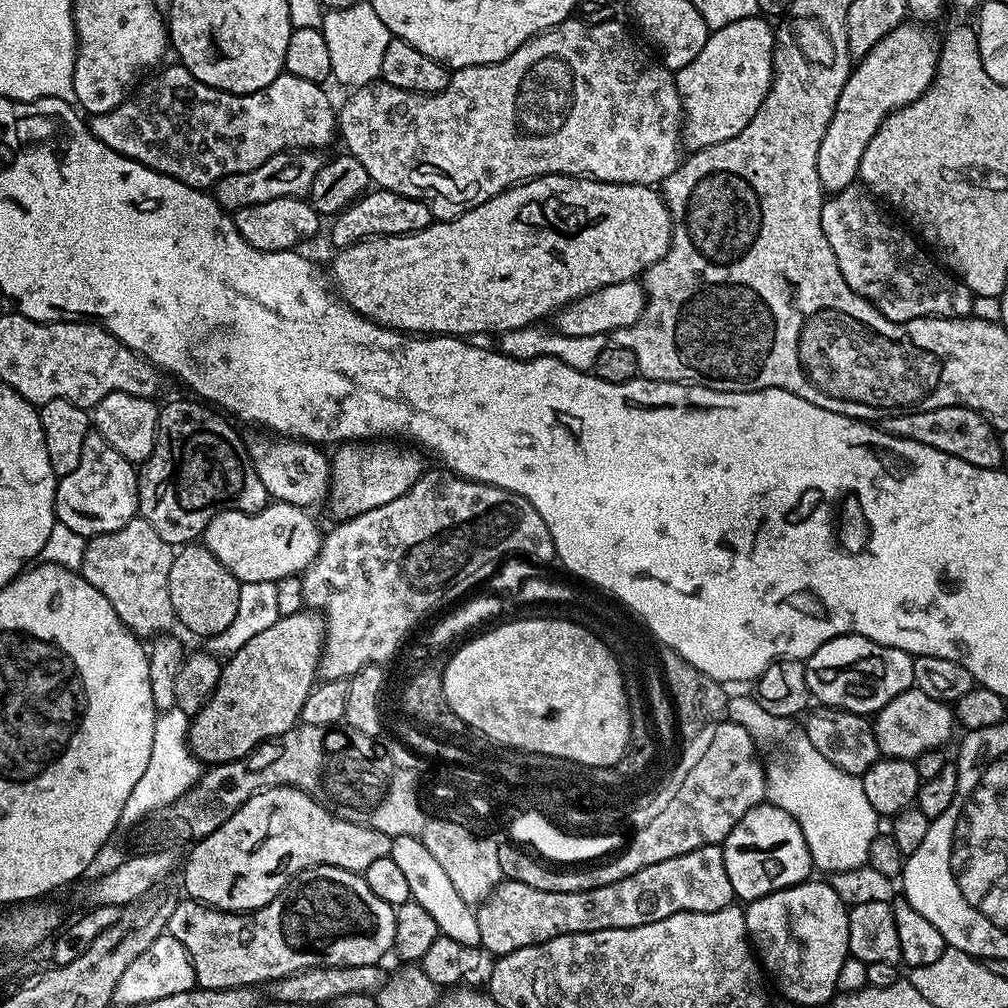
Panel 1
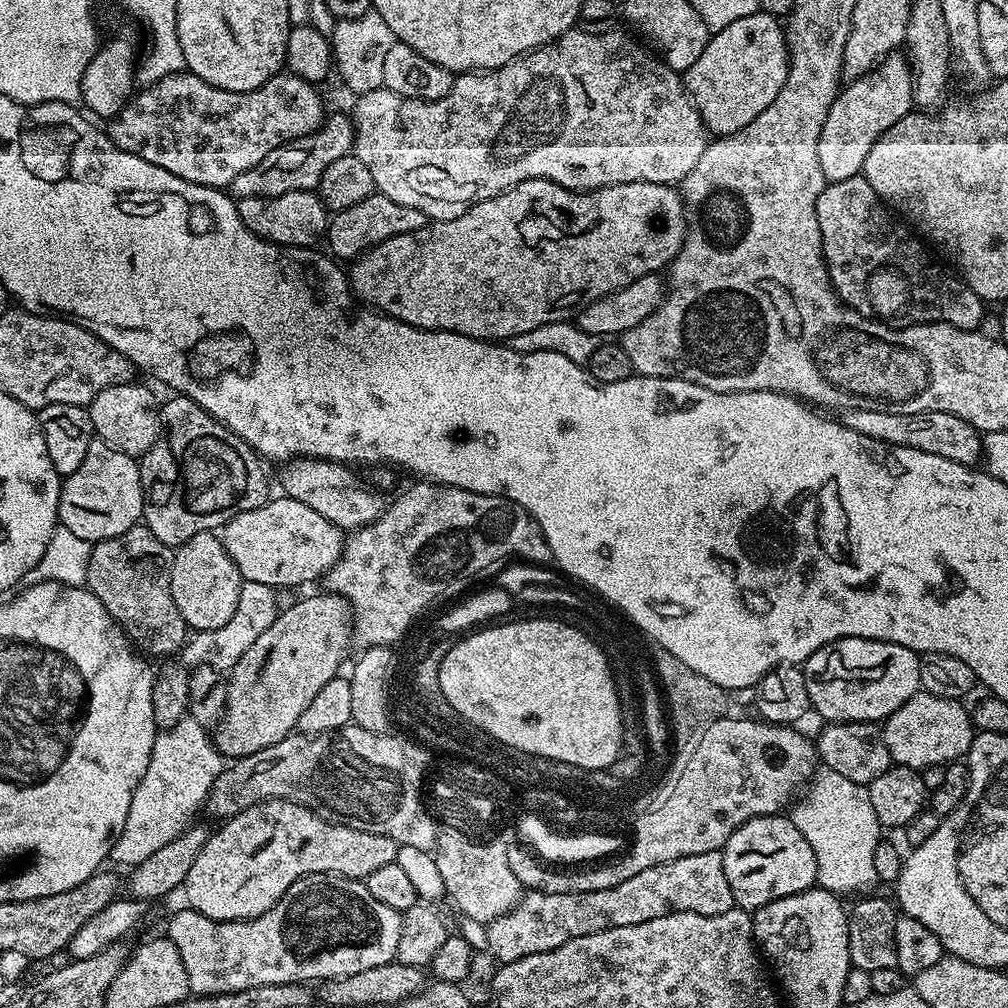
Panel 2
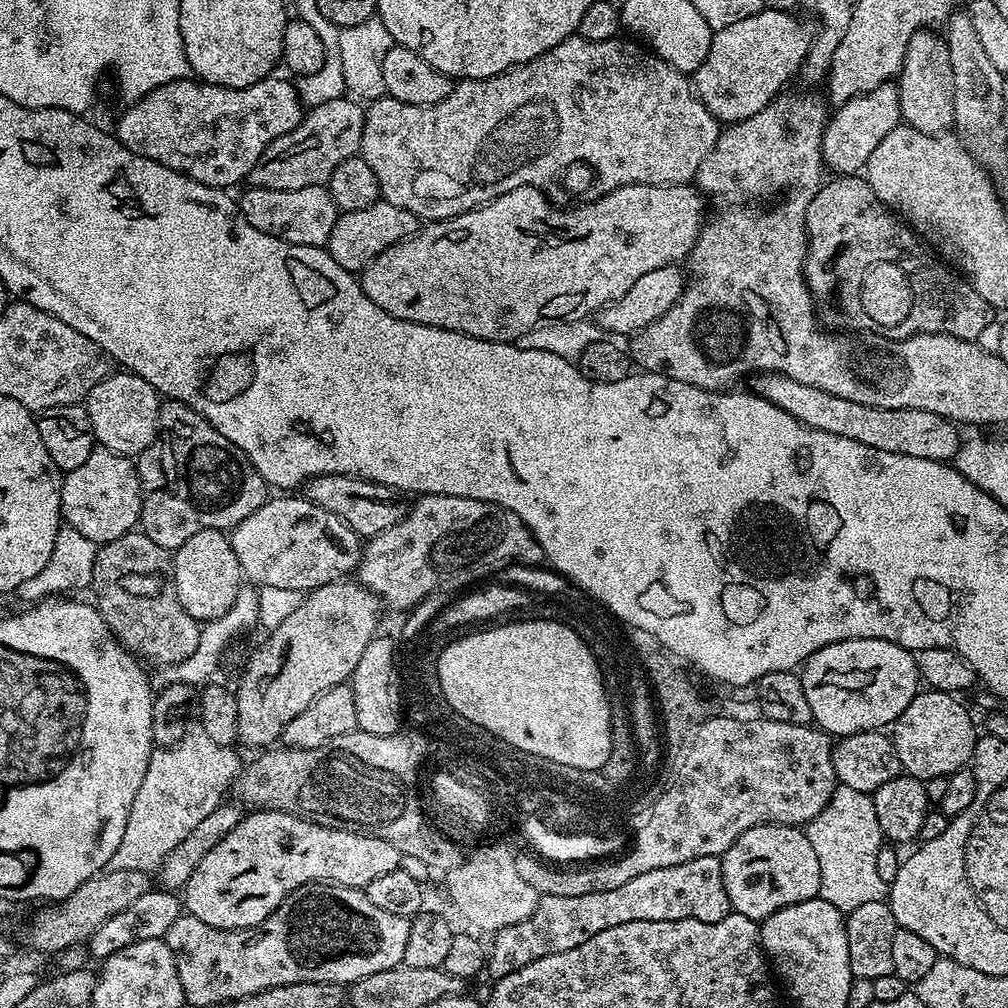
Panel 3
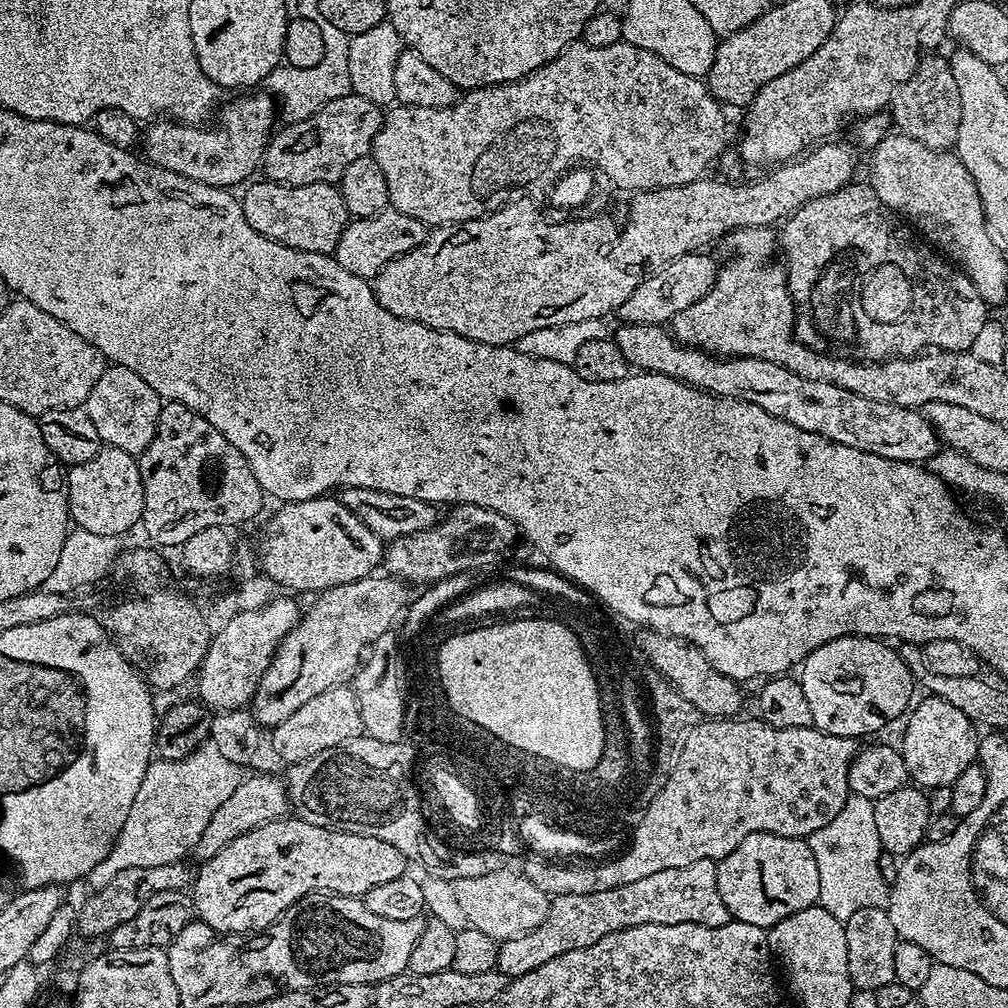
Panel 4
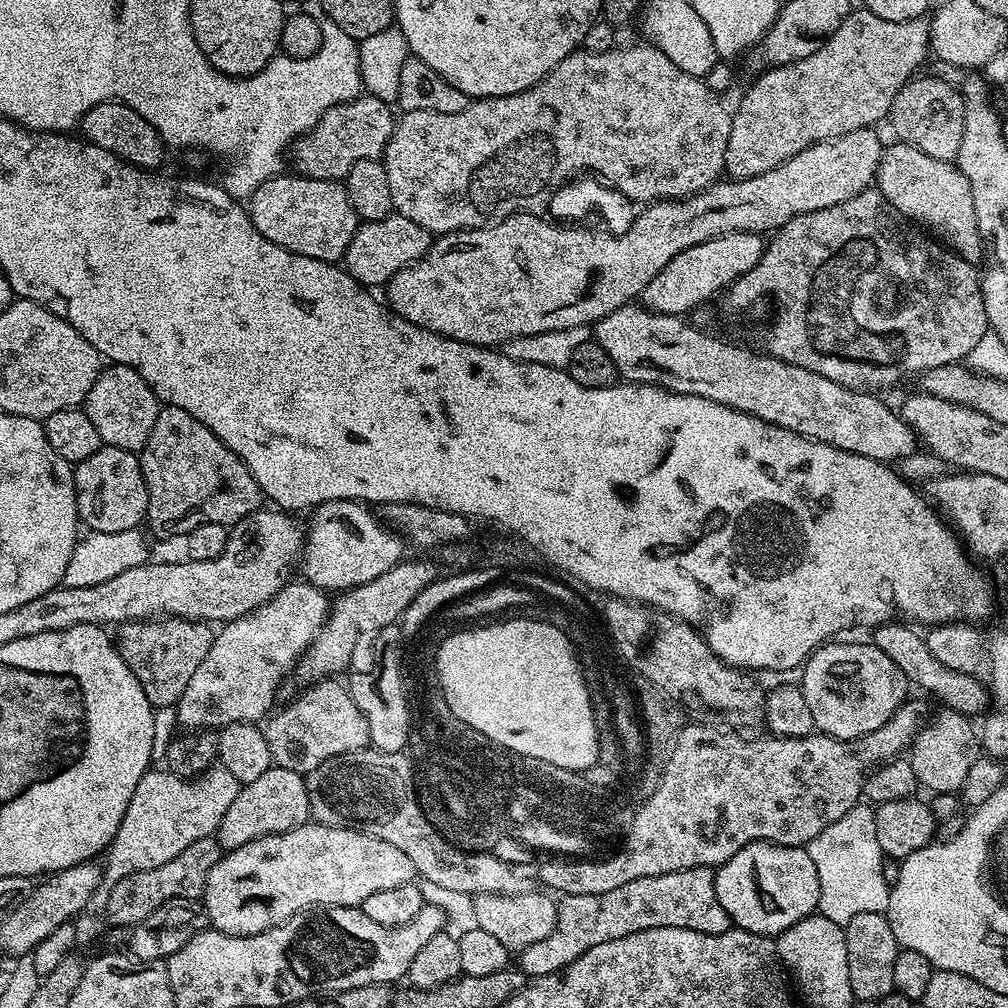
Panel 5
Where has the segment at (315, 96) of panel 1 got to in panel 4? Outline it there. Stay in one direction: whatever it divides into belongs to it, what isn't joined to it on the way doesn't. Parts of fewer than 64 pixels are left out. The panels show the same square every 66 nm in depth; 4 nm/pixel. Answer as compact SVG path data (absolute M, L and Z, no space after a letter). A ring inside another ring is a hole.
M264 90L237 95L240 96L237 100L230 101L224 109L221 107L220 121L216 128L181 124L171 118L160 118L149 123L148 133L142 136L143 155L150 164L215 188L232 190L235 184L243 185L251 181L257 175L258 165L263 161L268 141L272 139L277 127L277 101L267 91L260 91Z

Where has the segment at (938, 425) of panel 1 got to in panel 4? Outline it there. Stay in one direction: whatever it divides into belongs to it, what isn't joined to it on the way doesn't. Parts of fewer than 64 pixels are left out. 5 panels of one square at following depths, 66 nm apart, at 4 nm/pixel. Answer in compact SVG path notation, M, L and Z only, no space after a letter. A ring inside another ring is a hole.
M620 324L617 329L614 339L618 350L622 350L633 369L666 374L715 396L762 406L766 414L774 414L774 418L782 418L790 422L790 426L798 426L798 430L806 430L830 442L854 446L854 450L866 450L882 458L924 466L935 452L941 451L942 441L923 411L890 402L874 402L830 382L804 380L781 364L762 358L710 356L698 348L679 343L675 335L669 334L659 324Z

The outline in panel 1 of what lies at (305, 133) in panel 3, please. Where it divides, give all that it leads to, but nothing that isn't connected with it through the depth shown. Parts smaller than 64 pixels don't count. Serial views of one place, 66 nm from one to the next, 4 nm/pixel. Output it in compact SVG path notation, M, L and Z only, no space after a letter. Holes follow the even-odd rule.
M293 148L287 152L276 152L254 170L222 177L214 186L214 195L216 201L232 214L240 208L254 206L258 202L270 202L273 198L283 196L304 198L308 195L314 182L314 174L318 174L321 163L321 153L310 148Z

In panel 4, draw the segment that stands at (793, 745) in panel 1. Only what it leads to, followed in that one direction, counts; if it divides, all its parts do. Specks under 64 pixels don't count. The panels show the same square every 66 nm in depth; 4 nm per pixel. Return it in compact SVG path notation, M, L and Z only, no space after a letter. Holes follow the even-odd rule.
M849 795L846 806L834 822L807 837L808 849L818 862L820 898L818 904L834 918L846 921L850 914L867 908L887 908L890 886L882 880L878 858L882 851L878 826L874 823L874 803L861 796Z

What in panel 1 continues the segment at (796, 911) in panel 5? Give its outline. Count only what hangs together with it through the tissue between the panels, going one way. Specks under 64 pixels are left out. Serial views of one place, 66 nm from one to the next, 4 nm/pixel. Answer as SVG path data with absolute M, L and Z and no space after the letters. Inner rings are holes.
M765 802L754 806L730 830L722 845L726 858L726 875L730 878L733 897L744 902L760 899L774 891L782 891L807 881L814 865L806 838L796 819L777 804Z

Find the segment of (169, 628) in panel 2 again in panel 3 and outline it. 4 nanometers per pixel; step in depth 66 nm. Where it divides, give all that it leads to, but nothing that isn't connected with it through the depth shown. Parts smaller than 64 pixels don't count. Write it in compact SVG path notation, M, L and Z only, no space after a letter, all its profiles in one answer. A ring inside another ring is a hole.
M143 530L127 532L122 538L114 538L114 542L97 547L90 588L96 591L94 607L102 614L106 626L133 656L149 665L159 666L182 663L194 654L201 625L182 610L176 597L176 588L172 584L172 552L158 546L158 542L151 540Z

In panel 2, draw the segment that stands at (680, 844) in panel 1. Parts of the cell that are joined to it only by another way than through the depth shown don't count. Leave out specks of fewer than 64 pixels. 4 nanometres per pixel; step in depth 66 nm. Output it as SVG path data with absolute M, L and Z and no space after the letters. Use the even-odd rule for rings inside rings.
M732 714L725 715L724 719L718 722L710 722L710 726L706 726L703 734L696 739L693 754L676 782L676 790L666 802L663 802L663 807L659 811L647 816L647 819L640 824L637 844L630 846L621 855L624 856L621 860L612 860L609 864L600 862L595 865L597 868L580 866L576 868L580 868L577 872L563 870L560 874L553 874L541 871L523 851L512 848L508 858L514 878L518 878L520 887L524 890L546 894L586 894L594 890L610 890L610 886L619 886L621 882L634 878L634 874L650 870L650 866L662 866L666 862L674 862L674 858L690 858L690 854L721 851L730 834L738 830L738 826L745 824L749 818L783 813L797 799L796 791L800 787L801 791L811 781L818 768L816 746L798 729L799 727L787 724L769 724L759 718L735 720Z

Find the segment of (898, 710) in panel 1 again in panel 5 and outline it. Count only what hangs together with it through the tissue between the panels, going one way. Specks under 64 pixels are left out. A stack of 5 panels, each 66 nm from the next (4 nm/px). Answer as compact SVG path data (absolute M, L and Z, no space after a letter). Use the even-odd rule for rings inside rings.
M940 710L940 713L935 716L936 713L912 739L910 759L914 766L916 783L921 789L929 788L929 793L932 794L938 792L959 793L962 782L966 782L966 773L970 771L970 766L974 766L974 762L978 759L978 732L975 727L972 729L973 721L960 712Z

